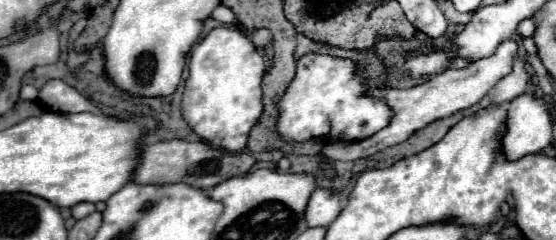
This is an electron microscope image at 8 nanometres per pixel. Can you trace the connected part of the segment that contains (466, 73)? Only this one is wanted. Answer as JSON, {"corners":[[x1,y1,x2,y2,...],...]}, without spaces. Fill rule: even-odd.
{"corners":[[506,40,506,42,502,42,498,46,496,54,492,54,490,58,470,62,466,68,448,68,448,70,440,72,436,78,432,78,426,84,420,84,420,86,414,86,414,88,408,88,408,90,372,90,372,94,384,96,386,102,394,108,396,114,394,114,392,122,384,130,376,132,372,138,352,142,352,144,346,144,346,142,326,144,322,148,322,154,332,158,332,160,358,160,358,158,376,154,376,152,380,152,384,148,406,142,416,130,428,126,430,122,446,118,446,116,450,116,450,114,454,114,458,110,470,108,480,98,484,98,488,94,488,90,494,88,494,84,512,70,512,62,514,62,516,52,518,52,518,44,514,40]]}

